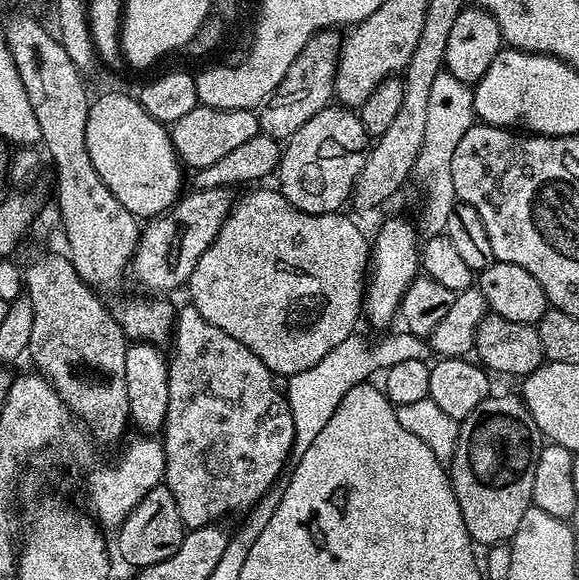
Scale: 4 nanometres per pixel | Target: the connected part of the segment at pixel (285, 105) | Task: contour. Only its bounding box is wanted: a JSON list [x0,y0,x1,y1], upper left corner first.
[258,29,345,141]

